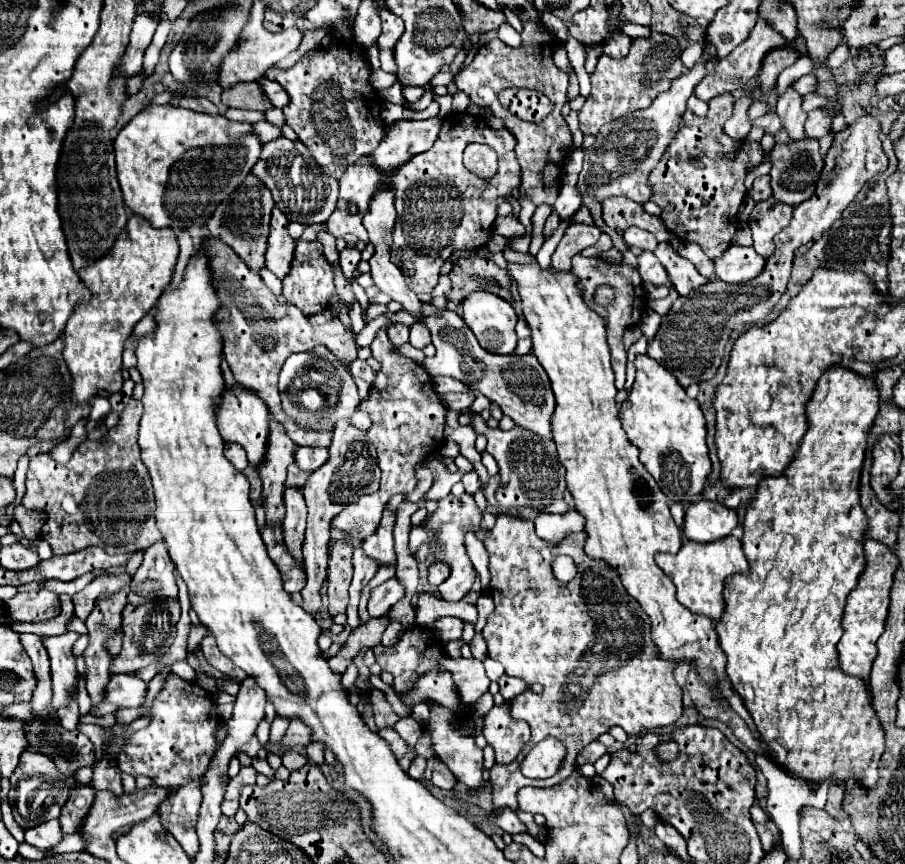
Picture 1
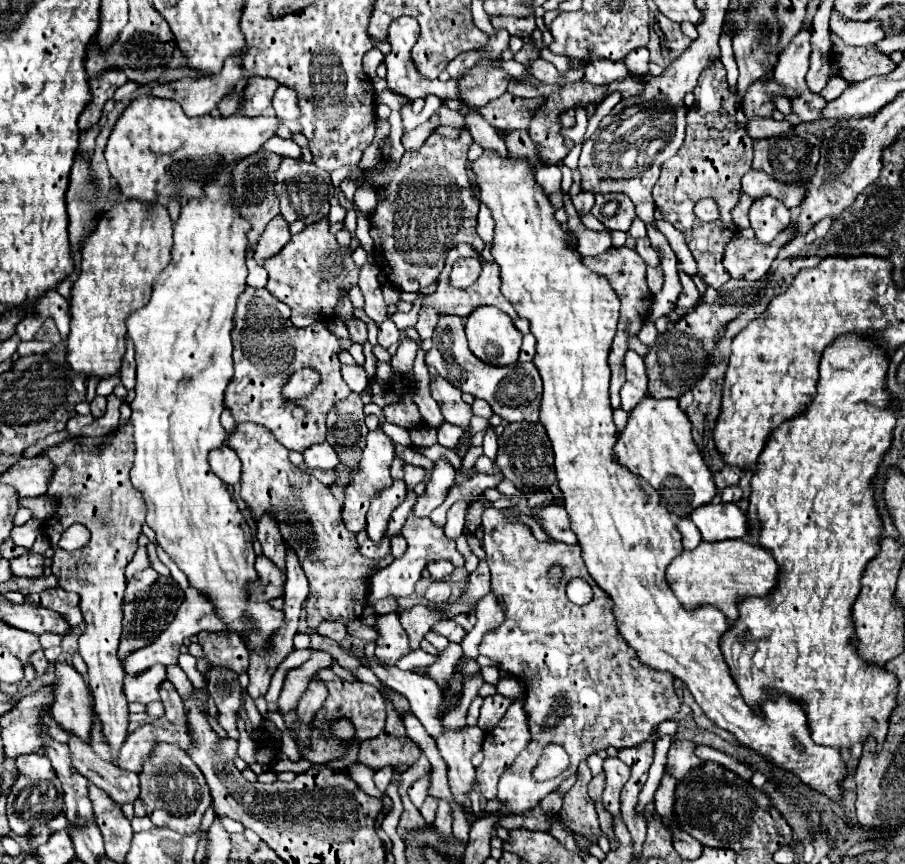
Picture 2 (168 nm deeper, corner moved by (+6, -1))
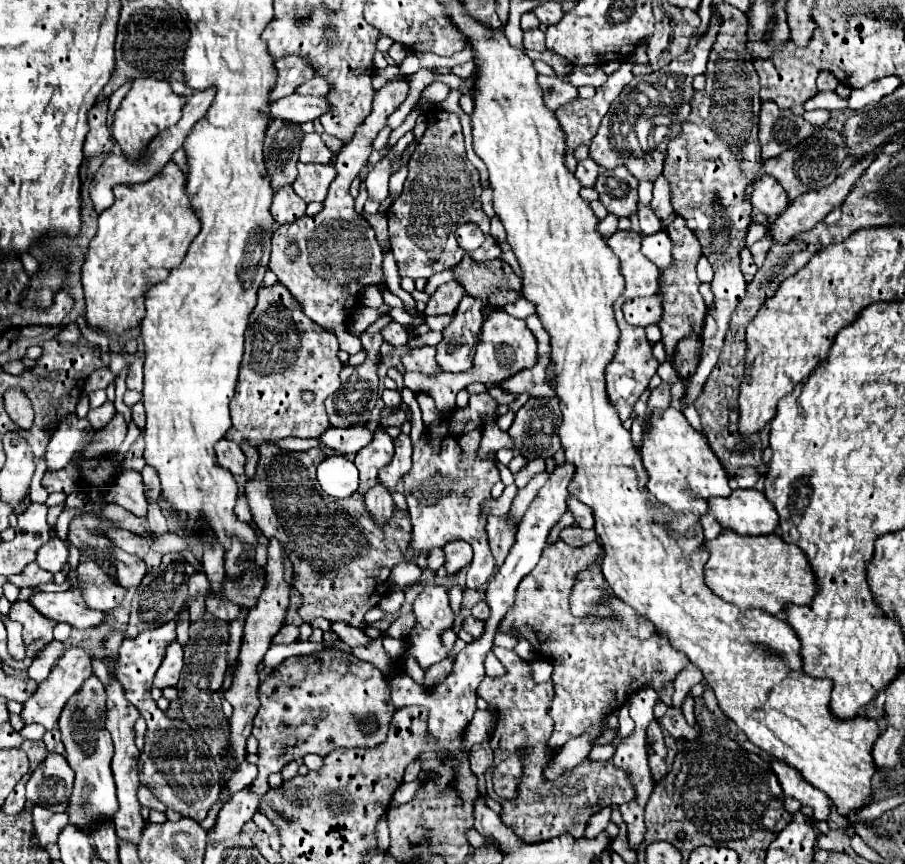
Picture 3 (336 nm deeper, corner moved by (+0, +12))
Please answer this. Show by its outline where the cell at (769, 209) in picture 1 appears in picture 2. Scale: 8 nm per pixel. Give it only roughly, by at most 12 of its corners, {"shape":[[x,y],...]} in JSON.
{"shape":[[764,196],[750,208],[756,238],[768,244],[790,222],[790,210]]}

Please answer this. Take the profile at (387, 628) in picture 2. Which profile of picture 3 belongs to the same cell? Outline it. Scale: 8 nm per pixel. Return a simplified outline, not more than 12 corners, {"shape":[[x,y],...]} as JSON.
{"shape":[[402,591],[386,593],[378,609],[384,615],[394,615],[404,605]]}

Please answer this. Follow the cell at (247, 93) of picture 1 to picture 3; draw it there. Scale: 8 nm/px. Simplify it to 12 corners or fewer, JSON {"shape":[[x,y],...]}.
{"shape":[[298,57],[278,59],[270,101],[292,95],[314,75]]}

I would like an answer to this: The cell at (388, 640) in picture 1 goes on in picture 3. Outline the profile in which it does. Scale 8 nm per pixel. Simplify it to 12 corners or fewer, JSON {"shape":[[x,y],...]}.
{"shape":[[384,485],[364,495],[368,513],[380,523],[394,515],[394,499]]}

